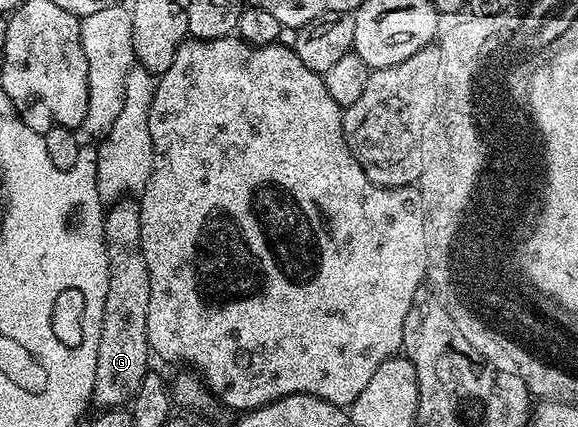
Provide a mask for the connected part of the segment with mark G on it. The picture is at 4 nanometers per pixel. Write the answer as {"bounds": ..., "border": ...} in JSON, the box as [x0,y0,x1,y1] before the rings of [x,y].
{"bounds":[93,202,152,409],"border":[[[132,202],[120,203],[112,207],[103,218],[103,237],[109,258],[109,294],[101,313],[103,321],[99,324],[97,339],[97,374],[93,382],[93,400],[100,409],[122,408],[130,405],[141,382],[147,377],[149,365],[147,356],[152,355],[151,345],[147,343],[147,315],[149,314],[149,266],[145,266],[145,254],[141,250],[141,218],[139,205]]]}

